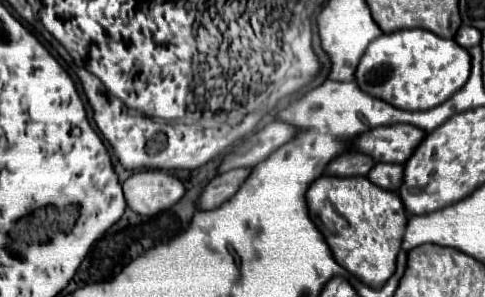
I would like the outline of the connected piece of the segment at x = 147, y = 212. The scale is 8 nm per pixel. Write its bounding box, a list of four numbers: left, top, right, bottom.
[122,172,184,216]

